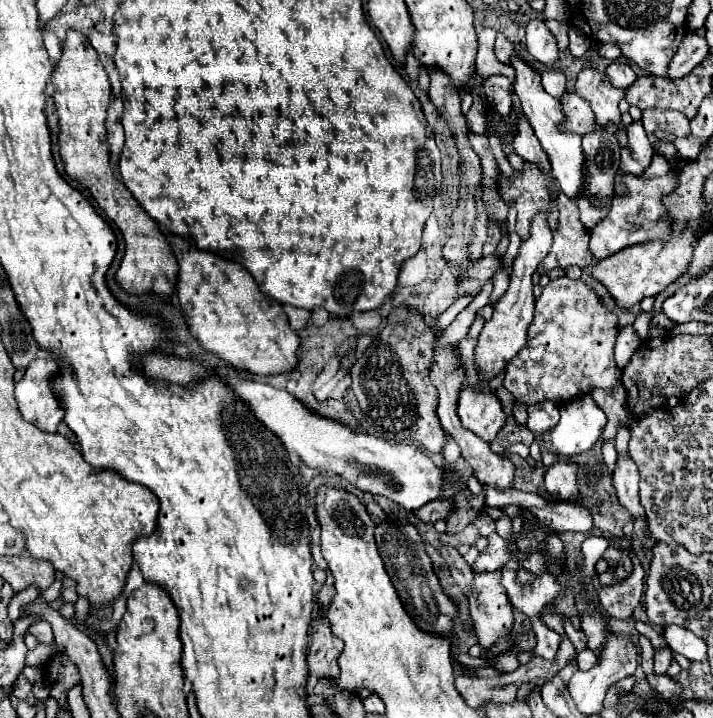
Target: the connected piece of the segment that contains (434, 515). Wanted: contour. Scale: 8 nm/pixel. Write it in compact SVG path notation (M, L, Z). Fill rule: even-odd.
M447 498L445 502L433 500L433 502L429 502L429 504L413 510L413 516L415 516L417 520L425 522L425 524L435 524L439 518L445 518L445 516L447 516L447 512L451 510L451 506L453 506L453 504L451 504L449 498Z

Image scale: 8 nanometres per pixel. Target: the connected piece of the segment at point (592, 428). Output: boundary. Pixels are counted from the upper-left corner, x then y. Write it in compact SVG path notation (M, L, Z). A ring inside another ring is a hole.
M577 396L577 400L569 400L569 402L561 404L559 410L561 410L559 424L541 434L543 446L547 450L551 450L553 454L567 456L567 458L591 450L593 444L603 436L603 428L605 428L605 422L607 422L603 410L593 402L591 396Z

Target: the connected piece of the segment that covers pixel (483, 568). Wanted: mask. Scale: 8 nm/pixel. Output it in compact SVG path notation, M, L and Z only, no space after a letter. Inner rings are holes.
M491 532L487 536L489 540L489 548L485 552L481 552L479 560L473 564L473 570L475 572L492 572L495 568L501 568L507 564L507 560L511 558L507 554L507 546L505 546L505 540L497 534L497 532Z

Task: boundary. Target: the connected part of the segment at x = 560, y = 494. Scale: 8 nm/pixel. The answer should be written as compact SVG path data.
M569 460L555 462L545 474L547 492L555 494L559 500L569 500L577 494L577 472L579 464Z

